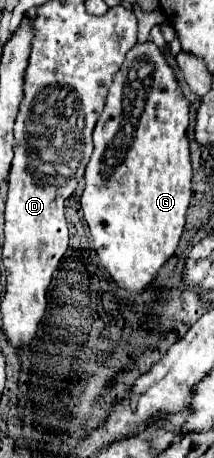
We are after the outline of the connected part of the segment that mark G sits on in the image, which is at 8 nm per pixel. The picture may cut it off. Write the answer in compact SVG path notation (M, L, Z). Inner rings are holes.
M152 41L136 45L116 73L106 109L94 127L94 153L86 165L86 187L80 197L94 249L112 281L130 295L144 293L160 267L174 255L192 197L192 163L188 149L188 101L178 87L172 67Z

